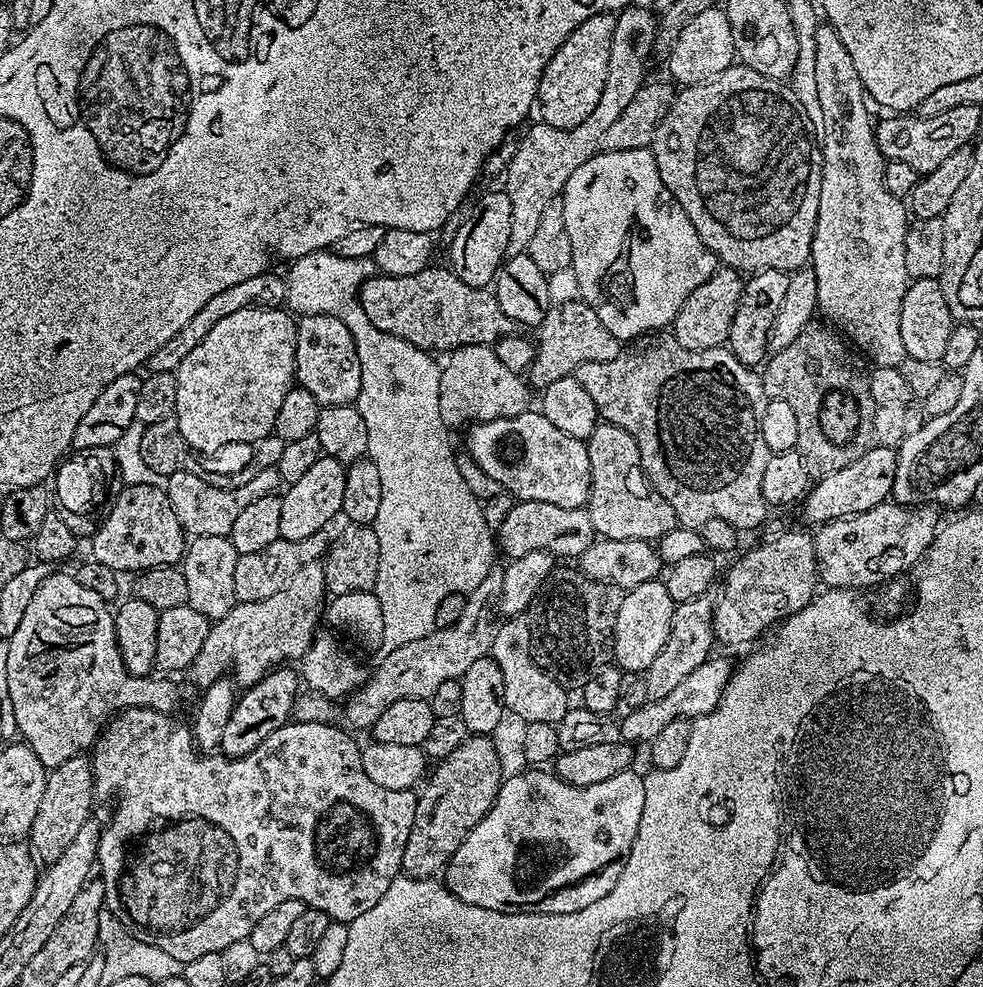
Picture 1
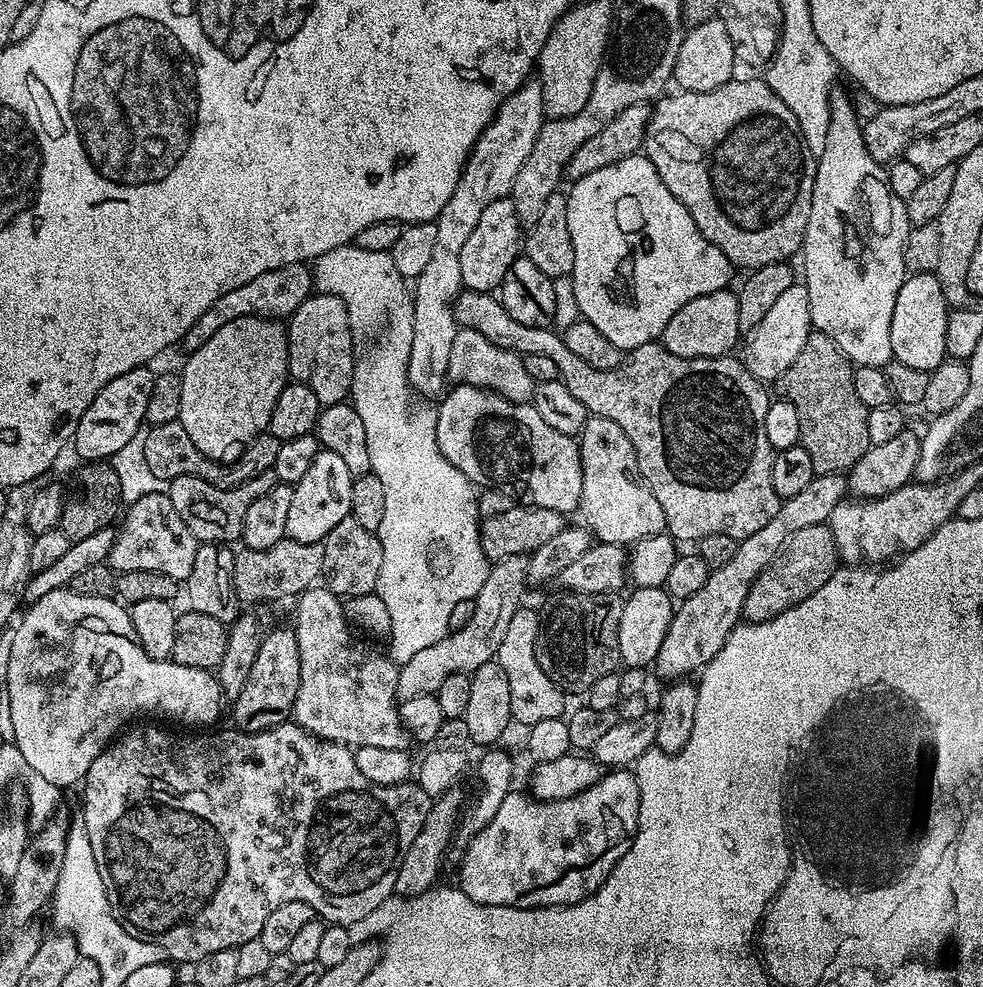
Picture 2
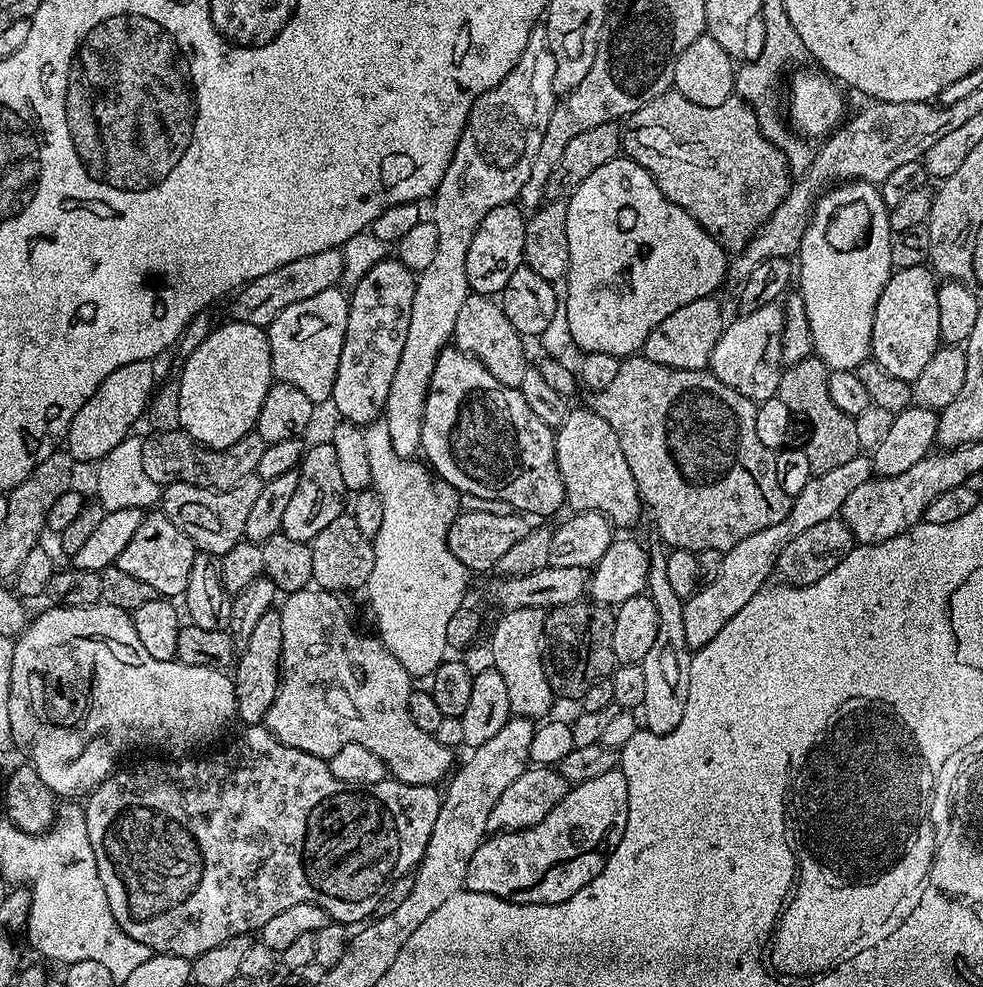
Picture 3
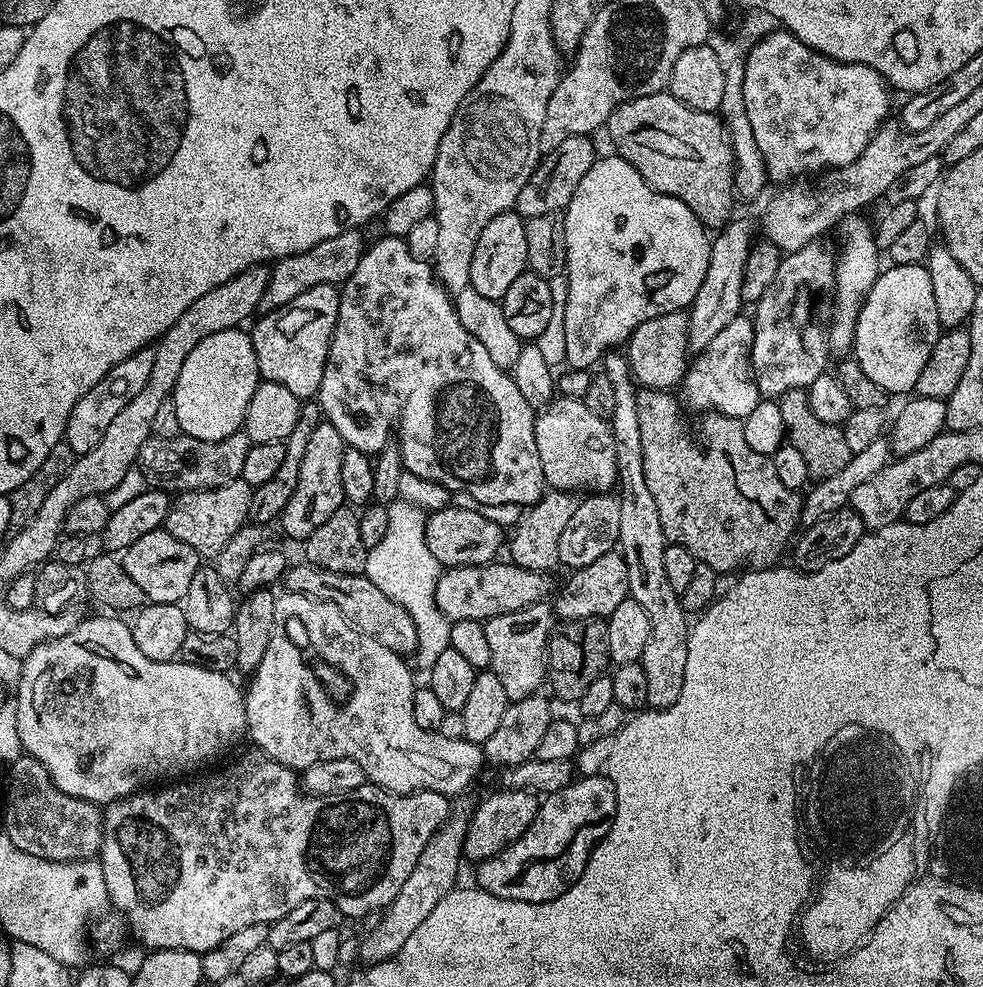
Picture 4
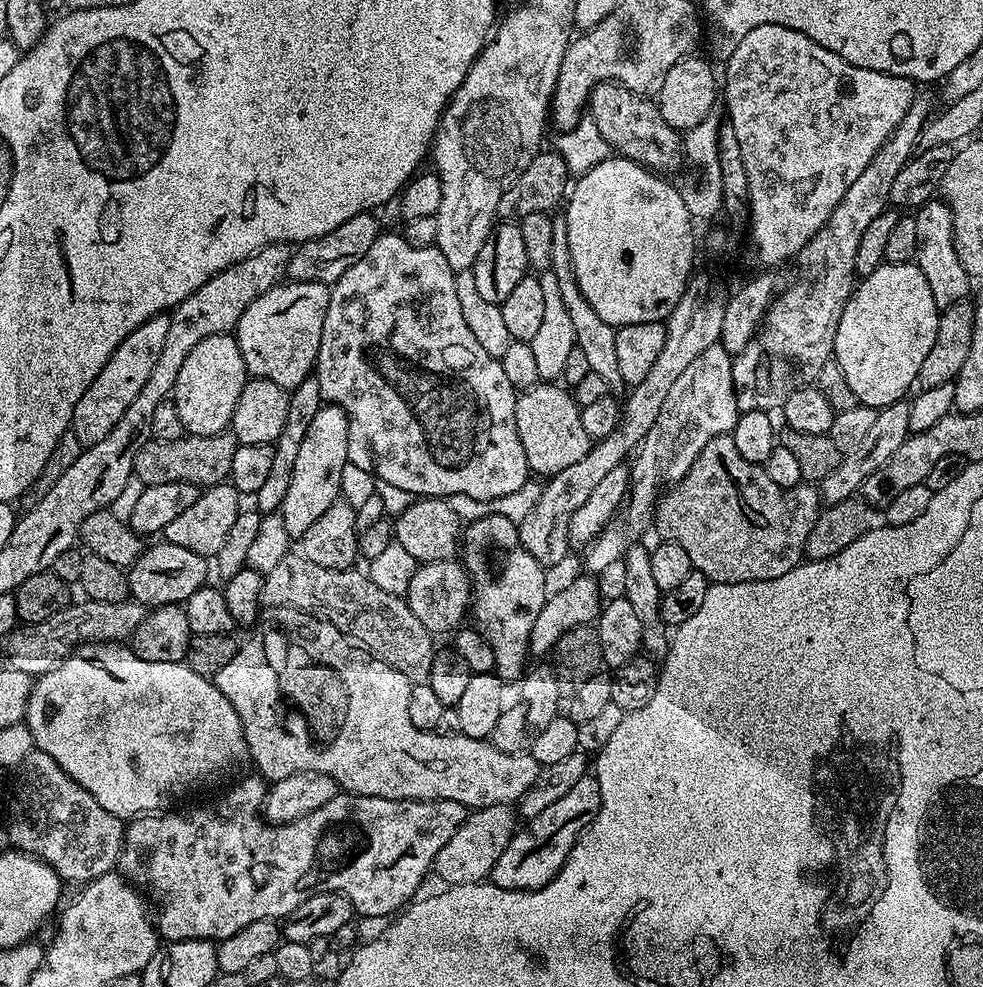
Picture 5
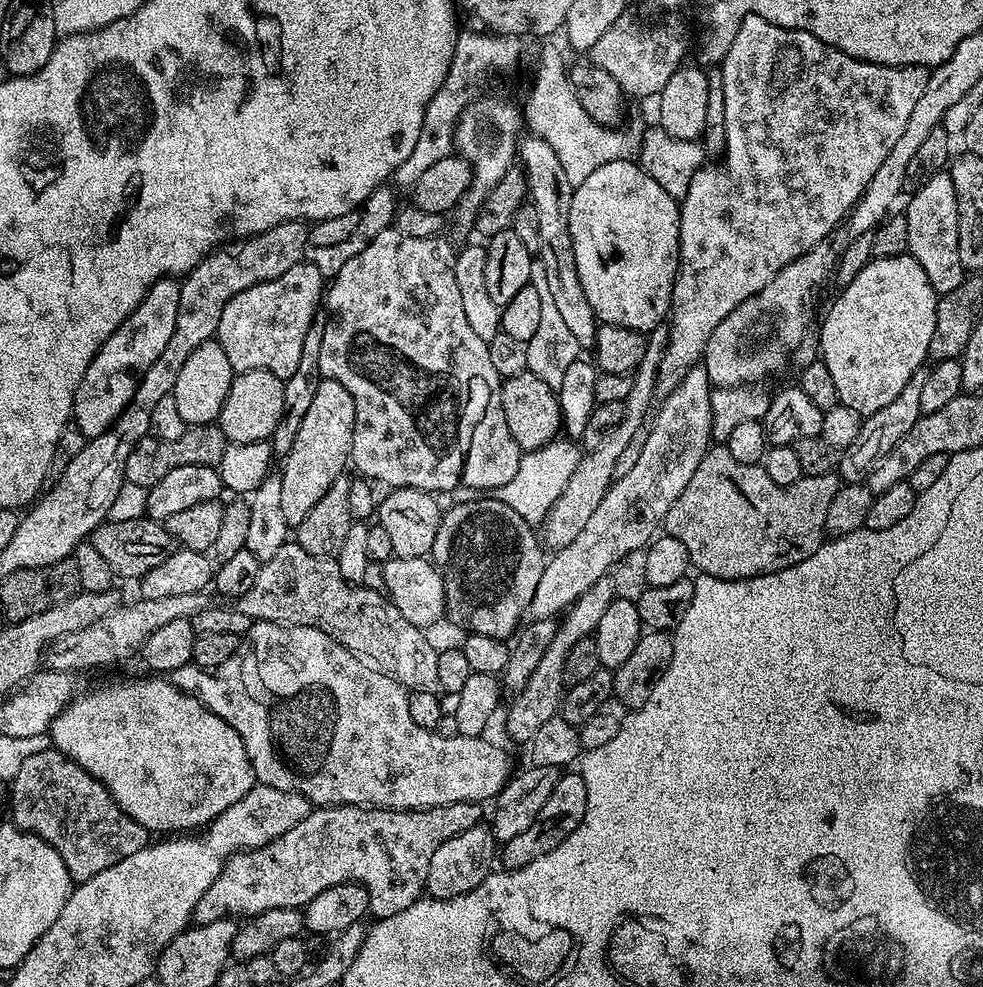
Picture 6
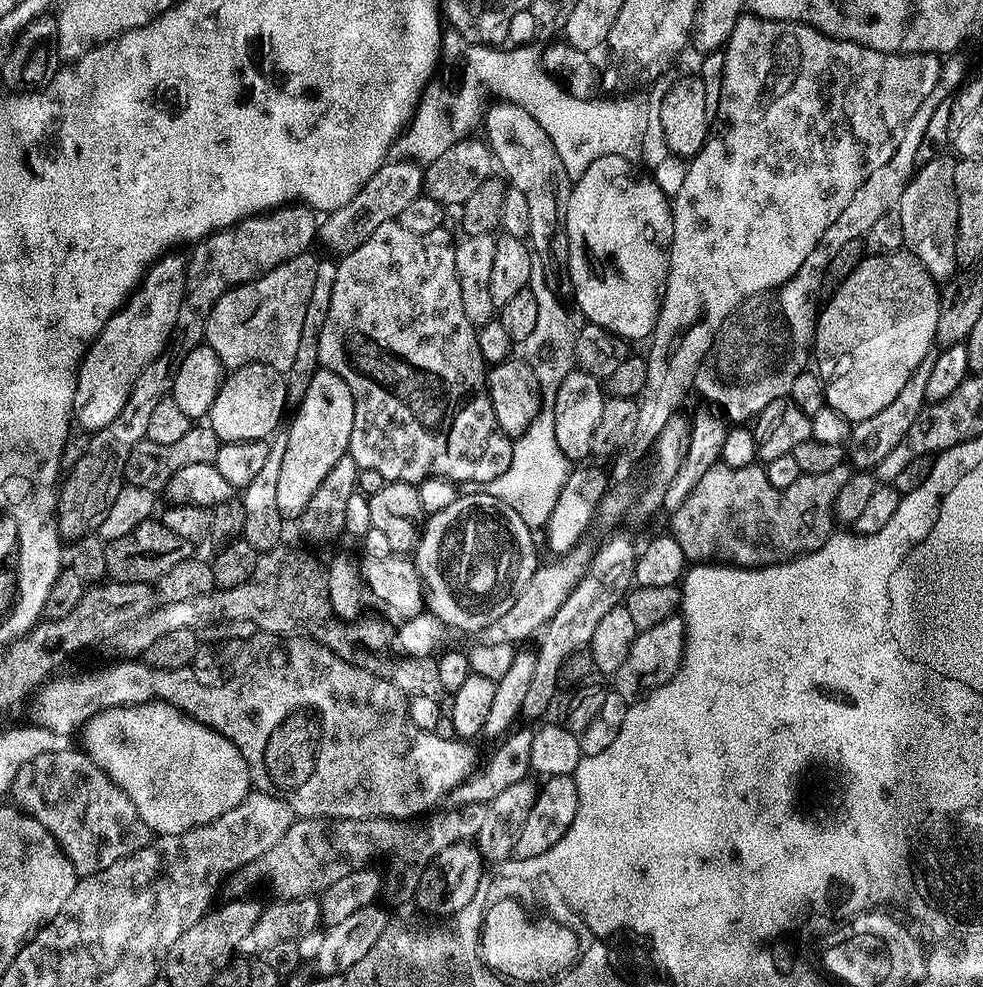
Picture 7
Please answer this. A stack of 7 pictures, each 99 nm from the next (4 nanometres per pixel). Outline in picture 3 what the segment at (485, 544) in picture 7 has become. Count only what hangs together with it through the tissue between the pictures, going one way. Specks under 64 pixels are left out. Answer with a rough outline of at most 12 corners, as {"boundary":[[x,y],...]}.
{"boundary":[[543,608],[505,611],[490,664],[512,715],[551,713],[542,651]]}

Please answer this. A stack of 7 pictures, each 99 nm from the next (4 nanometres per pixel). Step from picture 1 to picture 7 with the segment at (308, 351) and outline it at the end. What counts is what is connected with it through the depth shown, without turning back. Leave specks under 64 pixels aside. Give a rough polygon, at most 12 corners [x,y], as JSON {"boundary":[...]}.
{"boundary":[[296,256],[210,310],[225,369],[294,366],[317,263]]}

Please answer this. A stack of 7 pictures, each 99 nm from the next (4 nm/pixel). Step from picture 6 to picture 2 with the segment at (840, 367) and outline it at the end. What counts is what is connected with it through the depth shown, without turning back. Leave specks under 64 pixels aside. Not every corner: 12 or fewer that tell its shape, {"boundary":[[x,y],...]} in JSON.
{"boundary":[[935,272],[909,275],[890,318],[892,359],[943,364],[948,299]]}

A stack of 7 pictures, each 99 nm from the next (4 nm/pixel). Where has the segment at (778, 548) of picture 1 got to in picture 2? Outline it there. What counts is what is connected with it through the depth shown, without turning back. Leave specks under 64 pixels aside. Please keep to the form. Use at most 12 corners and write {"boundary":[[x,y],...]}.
{"boundary":[[827,523],[791,536],[746,594],[757,624],[810,598],[840,555]]}

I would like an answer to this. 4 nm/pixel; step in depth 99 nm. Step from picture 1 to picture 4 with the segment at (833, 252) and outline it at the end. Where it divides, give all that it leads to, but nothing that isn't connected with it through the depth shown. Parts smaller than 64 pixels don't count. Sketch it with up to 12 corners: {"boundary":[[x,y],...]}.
{"boundary":[[838,225],[828,347],[852,352],[860,308],[882,271],[873,225]]}

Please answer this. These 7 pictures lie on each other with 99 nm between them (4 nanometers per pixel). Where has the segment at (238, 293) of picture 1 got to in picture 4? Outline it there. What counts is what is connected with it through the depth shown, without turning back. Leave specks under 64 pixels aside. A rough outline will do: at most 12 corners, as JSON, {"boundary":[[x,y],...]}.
{"boundary":[[351,228],[271,265],[259,311],[358,270],[365,233]]}

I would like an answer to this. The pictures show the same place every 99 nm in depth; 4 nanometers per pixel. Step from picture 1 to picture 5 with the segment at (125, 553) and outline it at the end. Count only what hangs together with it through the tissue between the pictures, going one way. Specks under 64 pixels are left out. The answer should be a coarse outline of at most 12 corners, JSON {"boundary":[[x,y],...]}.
{"boundary":[[149,543],[127,569],[131,599],[183,605],[210,564],[182,546]]}

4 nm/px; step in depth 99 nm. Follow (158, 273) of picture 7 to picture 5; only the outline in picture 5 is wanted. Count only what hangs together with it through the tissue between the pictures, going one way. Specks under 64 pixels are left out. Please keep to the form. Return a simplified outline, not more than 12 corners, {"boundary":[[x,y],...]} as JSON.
{"boundary":[[167,315],[122,338],[74,406],[81,446],[102,442],[158,363]]}

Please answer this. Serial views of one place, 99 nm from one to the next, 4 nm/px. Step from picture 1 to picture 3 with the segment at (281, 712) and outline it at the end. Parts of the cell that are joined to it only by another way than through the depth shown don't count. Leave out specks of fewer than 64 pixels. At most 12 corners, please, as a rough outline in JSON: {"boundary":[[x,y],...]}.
{"boundary":[[262,614],[234,660],[236,716],[263,721],[280,689],[282,618]]}

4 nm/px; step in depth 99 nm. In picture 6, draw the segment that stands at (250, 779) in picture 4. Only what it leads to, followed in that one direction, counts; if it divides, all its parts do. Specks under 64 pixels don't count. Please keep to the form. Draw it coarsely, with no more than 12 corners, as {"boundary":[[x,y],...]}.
{"boundary":[[480,804],[313,807],[237,851],[196,924],[303,909],[360,884],[373,917],[425,891]]}

